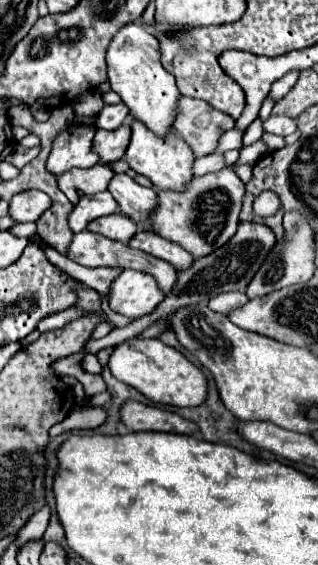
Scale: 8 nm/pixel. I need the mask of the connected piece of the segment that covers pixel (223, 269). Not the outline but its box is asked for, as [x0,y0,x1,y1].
[86,222,276,354]

